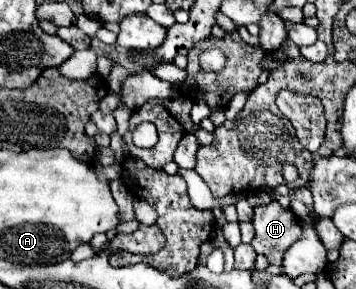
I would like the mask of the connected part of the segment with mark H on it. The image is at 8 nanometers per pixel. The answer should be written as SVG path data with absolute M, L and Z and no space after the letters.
M277 202L257 206L253 226L255 240L251 242L251 246L257 254L263 254L269 264L279 264L285 250L301 236L297 216L291 210L281 208Z

